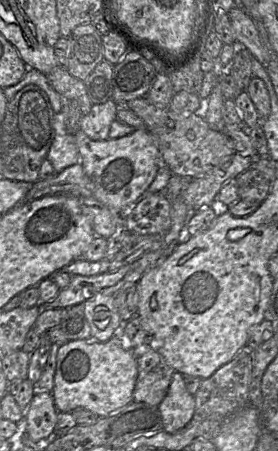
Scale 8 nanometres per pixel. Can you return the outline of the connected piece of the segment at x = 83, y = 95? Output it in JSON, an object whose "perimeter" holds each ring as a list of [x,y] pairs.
{"perimeter":[[[59,66],[47,75],[53,89],[68,100],[77,100],[82,115],[87,115],[93,106],[84,81],[72,76],[66,67]]]}

